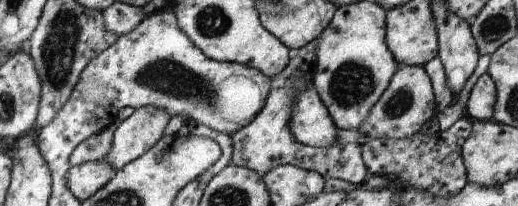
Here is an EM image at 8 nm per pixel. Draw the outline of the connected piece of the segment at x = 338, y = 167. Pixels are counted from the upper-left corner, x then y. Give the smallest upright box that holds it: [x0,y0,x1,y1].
[231,38,370,187]

